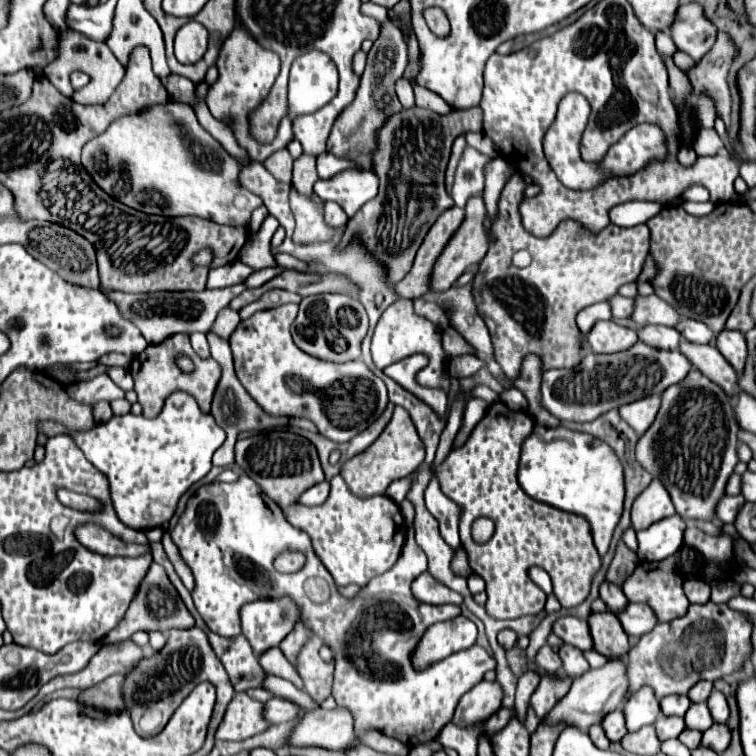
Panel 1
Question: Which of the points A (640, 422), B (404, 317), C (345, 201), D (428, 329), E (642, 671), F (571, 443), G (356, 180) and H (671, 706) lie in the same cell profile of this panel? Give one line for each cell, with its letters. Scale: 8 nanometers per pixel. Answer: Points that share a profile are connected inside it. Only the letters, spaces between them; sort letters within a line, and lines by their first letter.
A
B D
C G
E
F
H

